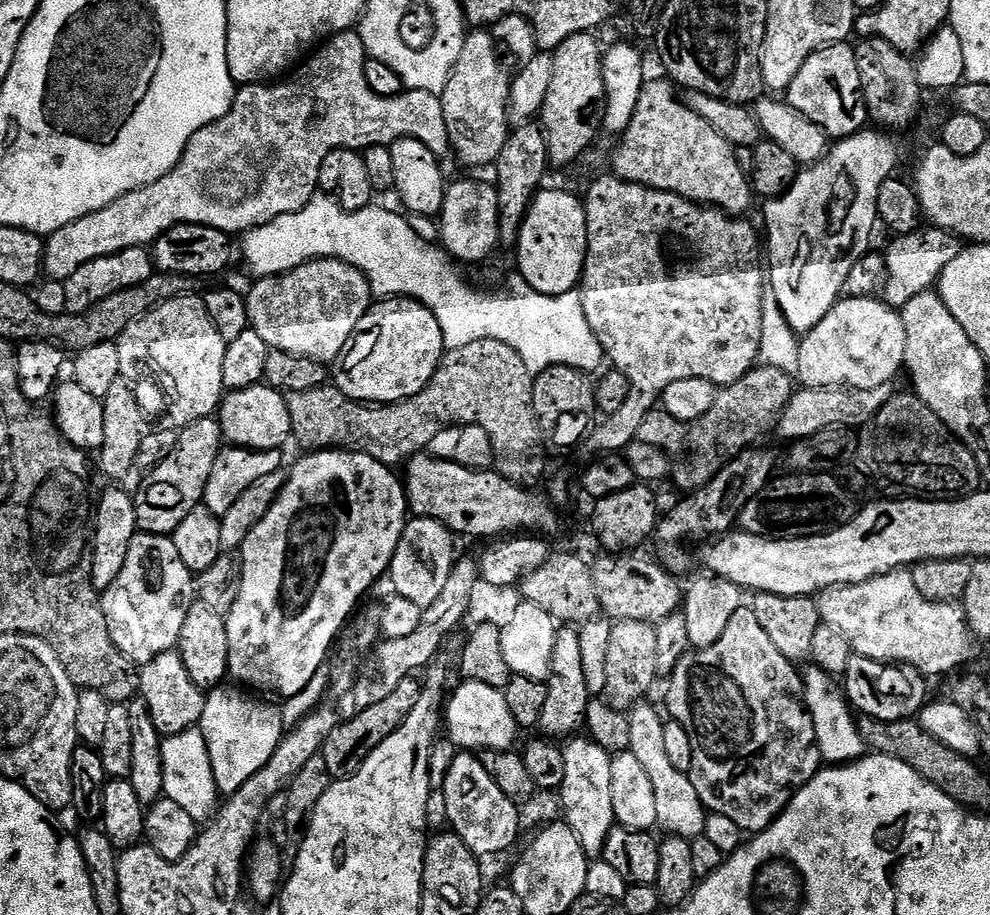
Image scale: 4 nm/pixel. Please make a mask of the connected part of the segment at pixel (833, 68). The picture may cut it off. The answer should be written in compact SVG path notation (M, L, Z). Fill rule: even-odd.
M851 43L831 44L829 48L820 48L812 52L810 58L794 74L794 82L786 90L786 103L794 110L798 110L810 122L814 122L825 134L832 138L855 136L869 123L868 108L864 104L864 92L862 82L858 78L858 62L856 61L856 49Z

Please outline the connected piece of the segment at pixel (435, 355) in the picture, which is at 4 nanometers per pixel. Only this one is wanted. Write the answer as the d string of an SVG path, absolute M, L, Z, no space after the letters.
M384 298L358 322L350 342L330 368L330 380L350 400L379 406L416 396L438 370L446 349L438 318L411 298Z

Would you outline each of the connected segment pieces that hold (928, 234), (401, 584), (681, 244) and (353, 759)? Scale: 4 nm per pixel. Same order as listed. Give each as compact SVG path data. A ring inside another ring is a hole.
M921 226L910 234L896 236L893 241L888 252L883 253L888 277L884 280L882 299L890 307L902 310L906 302L910 302L910 298L918 298L918 294L929 291L939 281L942 270L946 270L946 266L950 266L950 262L958 258L962 240L945 228Z
M412 518L405 523L402 538L398 542L398 550L394 550L394 558L390 569L392 589L395 595L414 602L414 606L425 608L442 594L442 586L446 586L446 578L450 578L452 565L458 553L452 545L453 533L449 532L437 520Z
M607 174L608 176L600 176L592 185L588 188L588 193L583 193L582 199L584 202L584 213L586 214L586 234L588 235L588 249L586 250L586 262L584 263L584 274L580 277L580 282L578 285L578 291L580 293L580 301L582 302L582 310L586 314L586 322L590 322L590 330L594 330L594 338L598 338L598 342L602 346L605 357L610 361L612 359L611 367L615 371L620 372L627 378L630 385L628 390L628 397L626 402L617 412L607 413L606 419L608 420L605 424L597 423L593 427L592 431L588 433L586 437L586 445L592 452L592 454L620 454L623 453L624 449L628 447L629 444L633 443L639 437L640 427L642 422L646 418L646 414L653 411L657 407L660 394L664 391L664 388L670 382L682 382L682 378L702 378L706 382L717 386L727 386L738 382L741 378L749 372L749 370L757 363L760 354L760 343L762 342L762 322L764 321L764 298L766 295L766 272L762 267L762 240L756 237L756 232L747 224L747 219L737 218L735 216L730 216L726 212L721 212L719 208L714 208L711 206L705 206L703 204L696 204L693 200L687 200L682 198L678 194L673 192L667 192L666 190L654 190L653 188L647 188L641 184L635 184L634 182L626 182L620 176L615 174Z
M416 678L398 682L393 692L382 698L382 702L374 702L374 706L356 713L354 718L338 725L326 738L322 749L326 770L330 770L330 774L338 780L355 774L363 766L366 757L375 748L382 746L382 742L386 742L386 738L390 738L390 734L394 734L398 726L402 726L402 722L406 722L406 714L410 714L410 710L414 710L414 702L418 702L420 686L421 681Z

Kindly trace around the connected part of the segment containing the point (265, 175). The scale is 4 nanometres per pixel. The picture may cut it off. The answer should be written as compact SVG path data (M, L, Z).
M349 30L347 32L338 32L335 36L323 41L287 78L281 79L279 82L243 85L237 91L236 95L232 97L232 105L225 116L221 120L215 120L210 126L198 130L198 134L194 134L194 138L190 138L190 142L186 146L186 150L182 154L180 161L170 170L170 174L158 178L158 182L148 184L145 188L127 192L122 198L110 202L110 206L106 206L97 212L86 214L66 226L62 226L62 230L51 233L44 240L43 275L49 280L66 281L70 278L70 274L78 271L78 266L86 266L86 262L94 262L94 258L106 258L110 254L118 254L127 248L151 246L155 244L159 236L166 234L166 230L170 230L179 224L214 226L214 230L222 230L229 234L243 234L249 232L251 228L257 228L266 222L270 222L274 218L278 218L282 214L294 214L298 210L305 208L312 200L312 197L317 195L322 162L326 162L326 154L330 154L339 148L363 150L369 148L371 144L390 146L394 141L409 136L418 142L422 142L422 146L429 148L436 157L444 158L444 155L447 157L450 152L450 145L448 135L446 134L446 118L444 117L439 95L434 92L413 92L411 90L405 91L398 96L379 96L378 94L374 94L374 90L370 90L370 85L366 82L366 74L364 73L365 59L364 43L362 42L359 31Z

